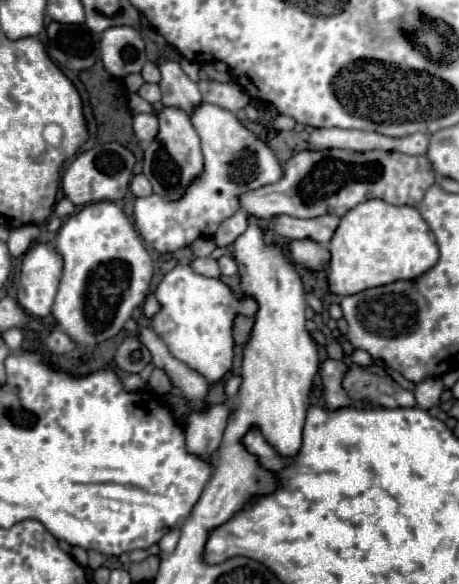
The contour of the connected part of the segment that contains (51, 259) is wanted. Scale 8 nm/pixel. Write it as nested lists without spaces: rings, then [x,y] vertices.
[[[54,244],[30,246],[22,258],[18,288],[20,306],[32,316],[46,318],[52,310],[60,276],[62,256],[54,252]]]

